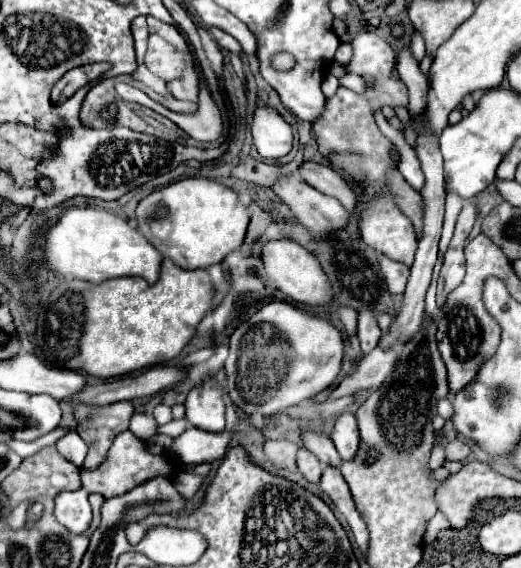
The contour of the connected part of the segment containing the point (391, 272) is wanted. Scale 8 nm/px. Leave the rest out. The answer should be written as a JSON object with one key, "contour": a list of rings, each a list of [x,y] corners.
{"contour":[[[378,254],[378,262],[380,262],[380,268],[382,268],[382,274],[386,278],[390,294],[402,294],[406,288],[410,270],[402,262],[390,260],[388,256],[382,256],[382,254]]]}

